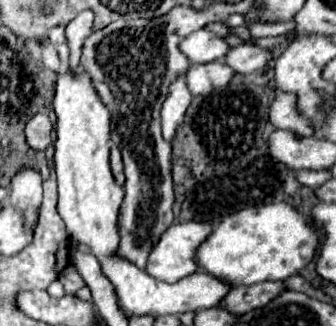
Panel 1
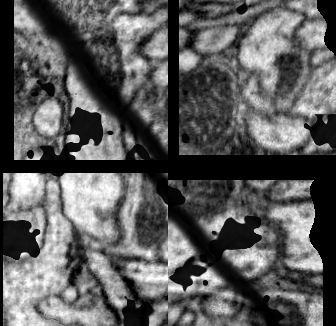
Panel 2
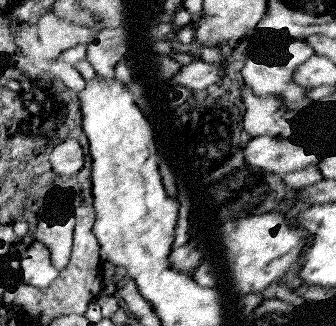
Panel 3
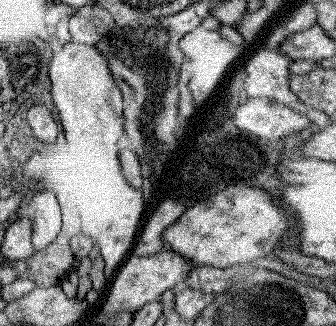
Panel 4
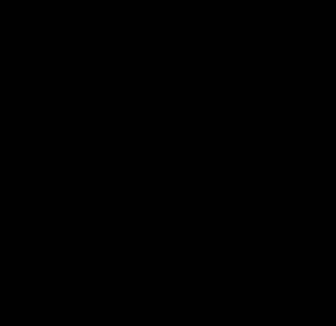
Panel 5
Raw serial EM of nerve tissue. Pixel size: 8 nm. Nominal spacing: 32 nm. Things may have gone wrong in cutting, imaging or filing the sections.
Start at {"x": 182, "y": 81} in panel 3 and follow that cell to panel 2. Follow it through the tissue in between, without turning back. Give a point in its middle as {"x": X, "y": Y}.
{"x": 210, "y": 41}

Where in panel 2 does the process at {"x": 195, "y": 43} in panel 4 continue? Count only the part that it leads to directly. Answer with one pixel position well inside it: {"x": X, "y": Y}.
{"x": 163, "y": 44}

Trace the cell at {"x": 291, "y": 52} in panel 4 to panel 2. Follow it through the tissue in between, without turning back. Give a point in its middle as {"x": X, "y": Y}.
{"x": 313, "y": 35}

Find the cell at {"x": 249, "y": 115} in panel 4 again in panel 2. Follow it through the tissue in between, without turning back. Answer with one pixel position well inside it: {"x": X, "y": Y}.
{"x": 274, "y": 133}

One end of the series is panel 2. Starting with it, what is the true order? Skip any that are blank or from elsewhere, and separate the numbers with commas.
2, 1, 3, 4

